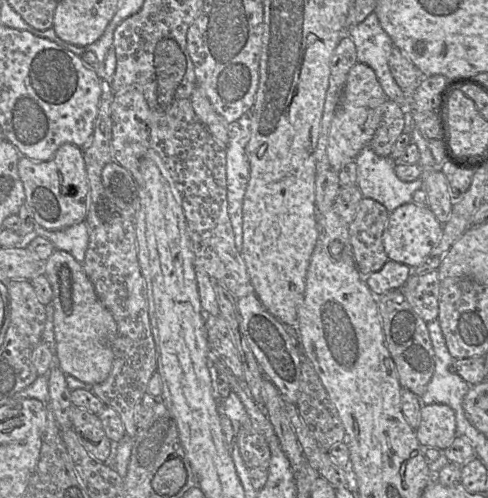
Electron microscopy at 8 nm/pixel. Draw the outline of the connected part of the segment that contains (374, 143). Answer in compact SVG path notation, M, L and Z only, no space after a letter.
M393 101L385 103L380 124L370 142L374 152L381 157L390 157L393 145L404 129L404 113Z

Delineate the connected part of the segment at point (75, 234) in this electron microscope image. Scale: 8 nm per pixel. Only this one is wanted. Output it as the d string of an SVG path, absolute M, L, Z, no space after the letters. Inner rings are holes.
M86 221L61 230L48 230L38 226L28 233L28 235L24 236L22 242L14 247L27 247L38 236L50 240L56 250L66 251L79 263L82 264L84 262L89 245L89 230Z

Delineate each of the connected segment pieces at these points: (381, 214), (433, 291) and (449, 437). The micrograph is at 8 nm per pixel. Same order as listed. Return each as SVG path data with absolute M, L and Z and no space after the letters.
M363 198L348 224L353 257L362 276L379 271L389 260L382 239L389 214L381 203Z
M436 271L420 276L410 275L398 289L417 315L426 323L437 319L439 313L440 279Z
M445 404L422 405L421 422L415 431L422 447L446 450L457 437L454 410Z

